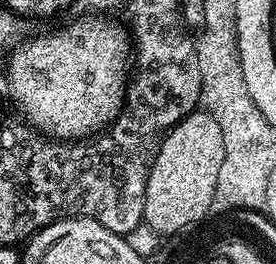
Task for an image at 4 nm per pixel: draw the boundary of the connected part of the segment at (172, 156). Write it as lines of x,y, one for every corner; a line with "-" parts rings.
196,109
187,114
173,130
163,136
156,161
153,162
152,169
149,171
142,215
145,224
160,234
166,227
170,227
170,223
172,223
172,228
174,228
174,223
186,228
202,222
200,220
215,204
216,180
224,163
224,133
221,132
216,119
205,109

